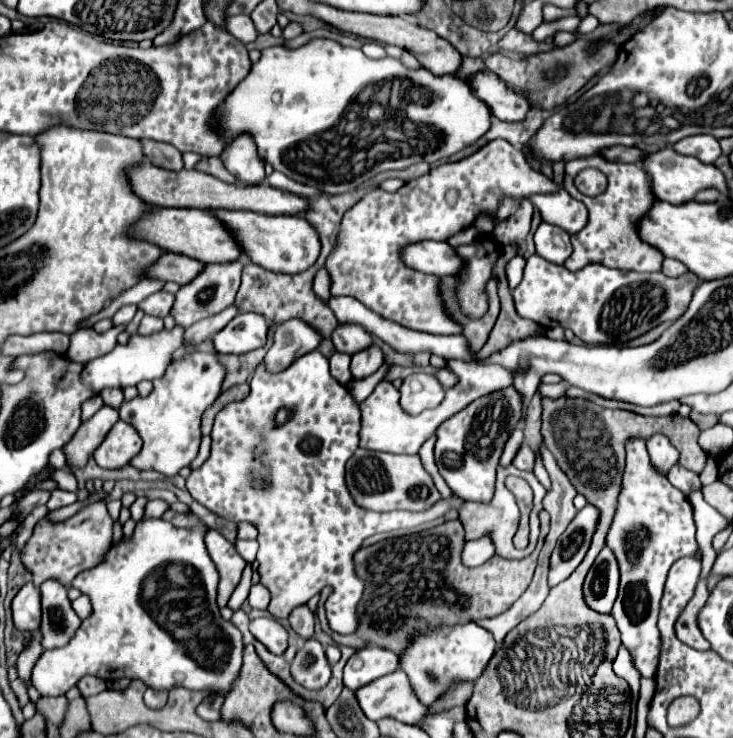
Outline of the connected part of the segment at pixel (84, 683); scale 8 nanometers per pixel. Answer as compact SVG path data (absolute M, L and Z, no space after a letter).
M83 676L79 682L77 682L77 688L81 690L83 698L87 696L93 696L93 694L99 694L107 688L105 680L103 678L97 678L97 676Z

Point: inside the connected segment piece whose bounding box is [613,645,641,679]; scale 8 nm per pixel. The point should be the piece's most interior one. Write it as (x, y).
(623, 666)

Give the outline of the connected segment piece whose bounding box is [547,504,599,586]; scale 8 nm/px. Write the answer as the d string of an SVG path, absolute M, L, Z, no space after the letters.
M585 506L567 526L567 530L561 534L553 554L551 554L551 566L547 582L549 586L557 586L565 578L571 576L571 572L581 564L589 544L591 536L595 532L599 512L593 506Z

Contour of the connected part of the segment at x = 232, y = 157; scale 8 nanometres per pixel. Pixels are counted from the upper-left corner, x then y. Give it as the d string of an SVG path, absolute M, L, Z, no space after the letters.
M251 136L235 138L233 146L227 146L221 154L225 168L237 176L237 184L243 186L259 186L265 182L265 164L259 160L255 152L255 144Z

